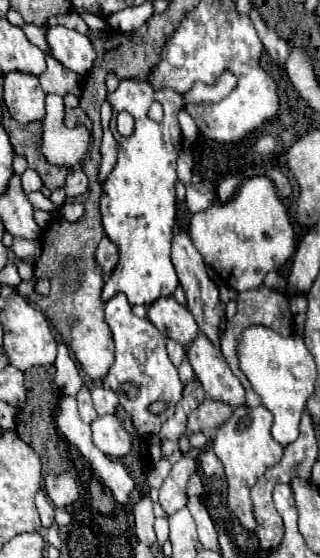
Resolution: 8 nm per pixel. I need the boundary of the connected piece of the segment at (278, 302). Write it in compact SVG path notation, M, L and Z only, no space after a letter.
M260 286L256 290L248 290L248 292L240 292L238 294L238 312L232 320L226 320L226 332L222 336L222 354L230 366L230 370L236 374L236 378L240 378L242 386L246 390L250 390L252 386L248 386L248 378L244 378L244 372L240 370L240 362L236 358L236 346L240 346L240 330L244 330L244 326L272 326L272 330L276 330L278 334L292 334L292 312L290 312L290 298L286 292L278 292L278 290L268 290L266 286Z

